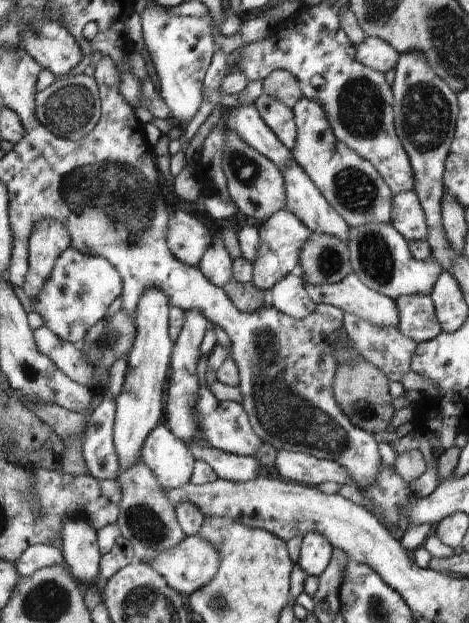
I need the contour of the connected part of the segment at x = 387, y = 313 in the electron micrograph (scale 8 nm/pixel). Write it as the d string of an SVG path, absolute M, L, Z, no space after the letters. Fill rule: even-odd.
M296 268L292 274L301 278L307 295L313 300L315 305L325 304L335 306L341 309L344 314L357 314L363 320L370 321L375 326L383 326L383 328L399 325L399 312L395 301L389 296L385 296L385 294L371 290L369 286L363 284L361 278L355 272L351 272L351 274L345 276L340 282L323 282L323 284L313 284L311 280L305 278L303 270L299 268Z

